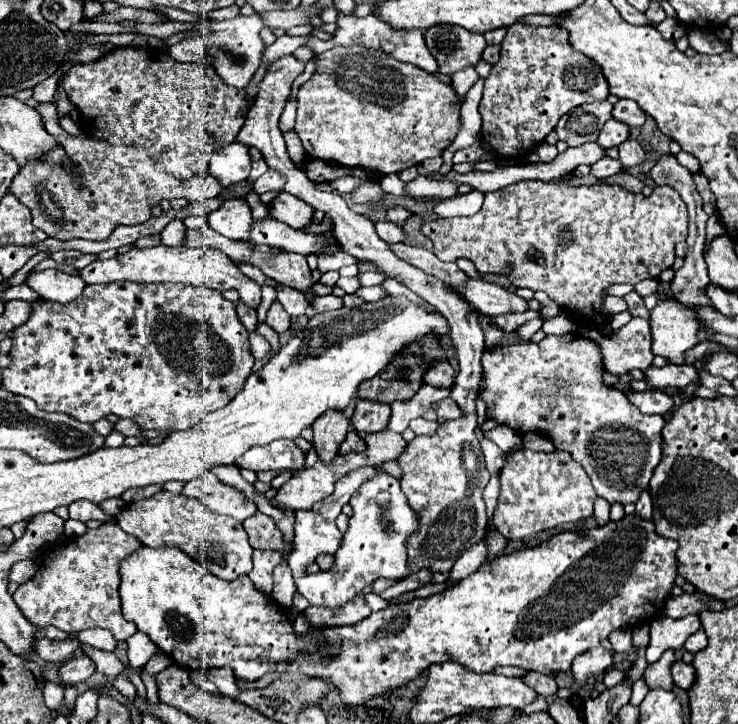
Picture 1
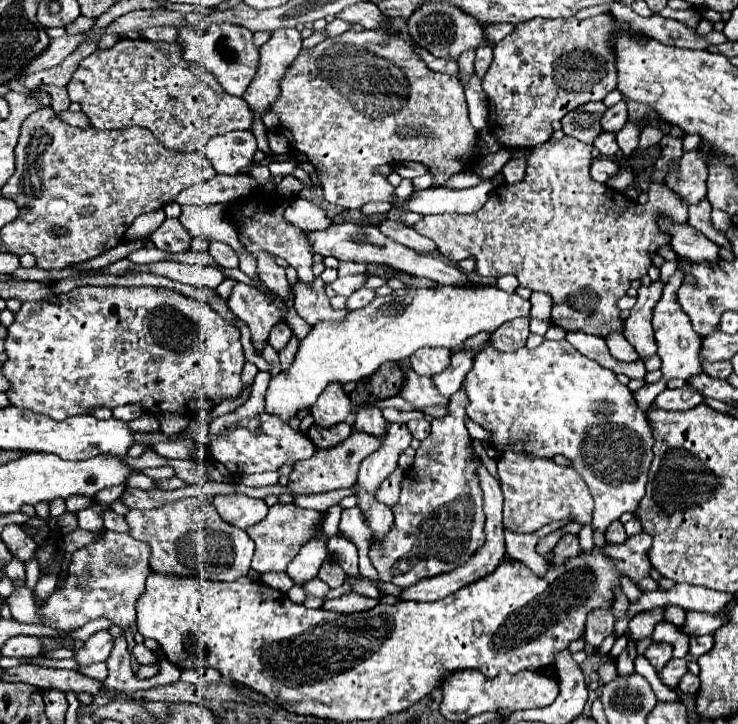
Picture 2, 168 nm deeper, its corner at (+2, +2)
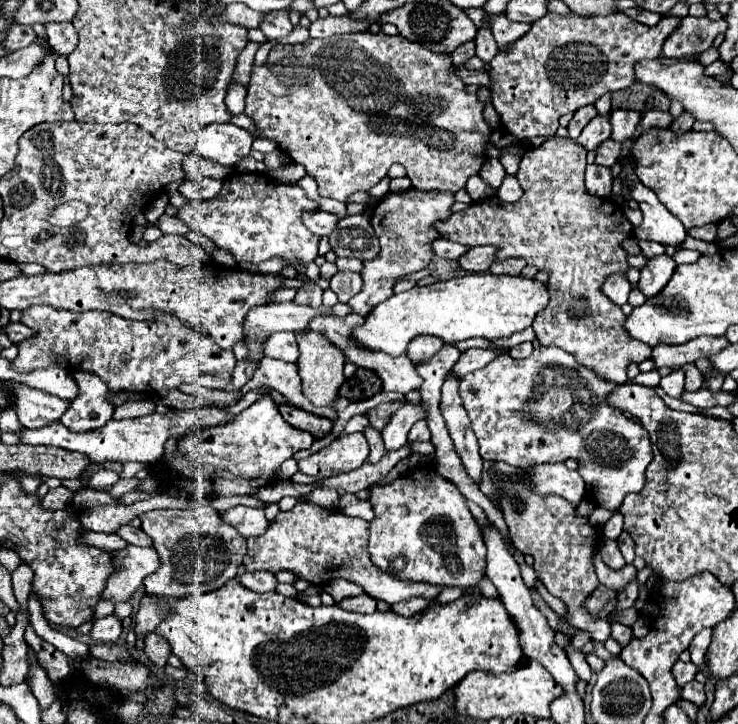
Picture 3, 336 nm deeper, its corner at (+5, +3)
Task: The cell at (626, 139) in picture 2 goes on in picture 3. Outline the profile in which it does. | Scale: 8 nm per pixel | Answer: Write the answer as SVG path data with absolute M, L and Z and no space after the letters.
M613 109L609 115L611 121L611 139L617 143L627 143L635 137L635 129L639 125L641 113L639 111L627 111L627 109Z

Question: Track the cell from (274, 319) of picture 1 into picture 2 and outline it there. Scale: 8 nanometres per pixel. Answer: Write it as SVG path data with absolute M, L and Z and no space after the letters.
M282 320L282 322L278 322L276 328L272 328L270 344L272 344L276 350L282 350L282 348L286 346L286 342L290 340L290 336L292 336L292 330L290 330L290 326Z

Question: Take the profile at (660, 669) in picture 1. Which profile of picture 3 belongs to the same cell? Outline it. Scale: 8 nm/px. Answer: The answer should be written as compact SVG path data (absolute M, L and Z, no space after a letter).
M677 661L675 667L673 667L673 675L677 679L677 685L687 685L689 681L695 679L695 675L699 673L699 667L695 663L683 663L683 661Z

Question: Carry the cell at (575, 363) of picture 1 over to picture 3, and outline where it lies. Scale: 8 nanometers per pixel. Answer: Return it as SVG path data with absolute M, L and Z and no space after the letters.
M537 347L527 359L511 359L509 355L499 355L495 361L491 361L487 367L483 369L477 369L475 373L469 373L469 377L463 377L461 379L461 399L463 399L463 407L467 409L469 413L469 419L471 419L471 429L475 431L477 435L477 441L479 441L479 453L483 459L489 459L489 461L503 461L503 463L509 463L513 467L529 467L529 465L539 465L539 463L563 463L567 459L575 459L579 463L579 475L585 479L585 485L587 485L587 493L589 493L589 499L599 505L599 507L605 507L605 509L617 509L621 507L623 503L623 497L627 493L637 493L643 489L645 485L645 469L647 465L651 463L651 443L649 443L649 433L645 433L643 425L641 423L635 423L633 419L627 419L621 411L613 409L607 405L607 395L611 393L615 385L613 383L607 383L603 379L599 379L591 369L585 369L583 365L579 365L575 361L573 355L565 353L563 349L557 349L557 347Z

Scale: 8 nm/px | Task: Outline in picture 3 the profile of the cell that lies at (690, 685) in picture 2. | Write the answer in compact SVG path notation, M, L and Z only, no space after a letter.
M697 681L687 683L687 685L681 689L681 697L683 697L685 701L695 703L697 707L703 707L705 701L707 701L707 697L705 697L705 687L703 687L701 683L697 683Z

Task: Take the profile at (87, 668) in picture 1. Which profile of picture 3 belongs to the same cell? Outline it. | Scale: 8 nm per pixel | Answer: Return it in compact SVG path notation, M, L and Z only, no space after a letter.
M107 615L93 621L91 639L97 643L115 643L121 635L121 619L117 615Z

